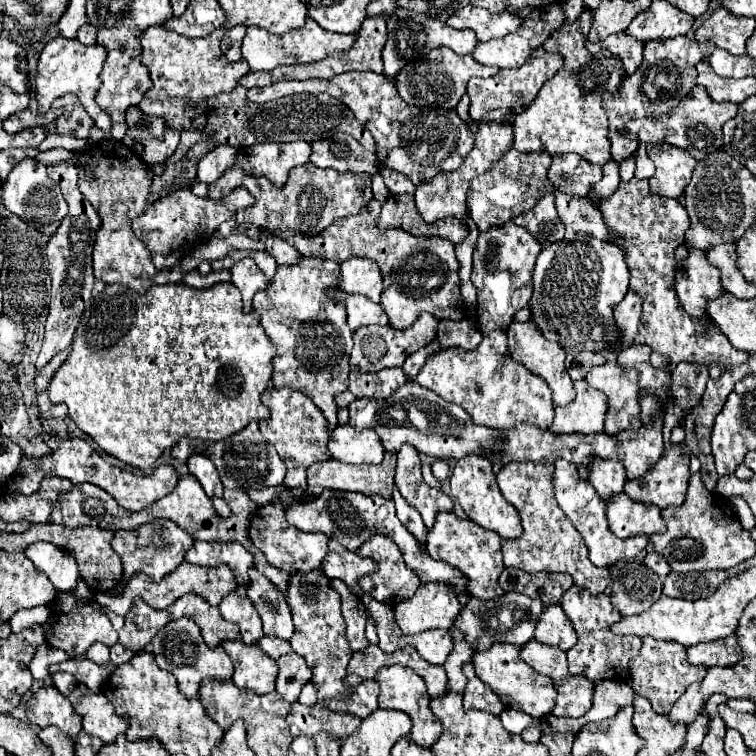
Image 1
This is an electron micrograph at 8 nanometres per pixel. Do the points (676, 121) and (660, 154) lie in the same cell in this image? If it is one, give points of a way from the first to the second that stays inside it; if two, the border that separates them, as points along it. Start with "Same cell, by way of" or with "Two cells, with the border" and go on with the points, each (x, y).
Two cells, with the border (649, 180), (656, 173), (656, 166), (647, 155), (647, 144), (669, 143), (675, 145), (680, 147), (680, 149), (688, 151), (697, 161)

